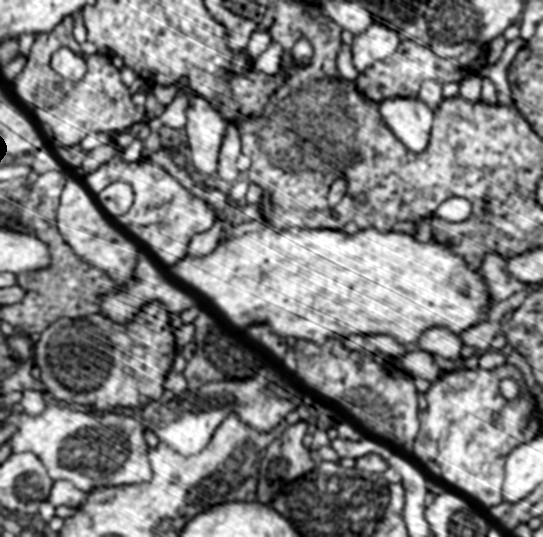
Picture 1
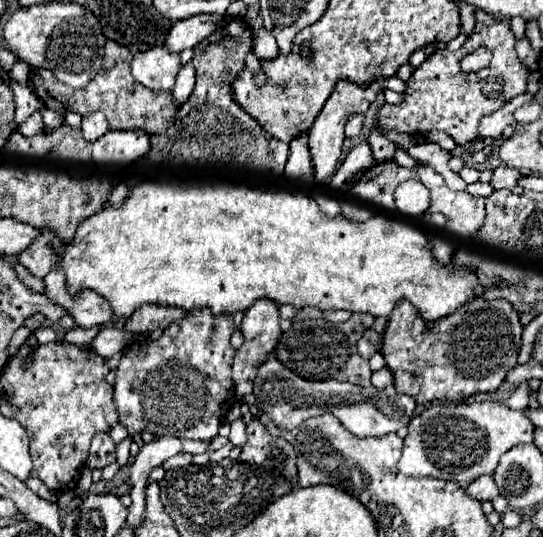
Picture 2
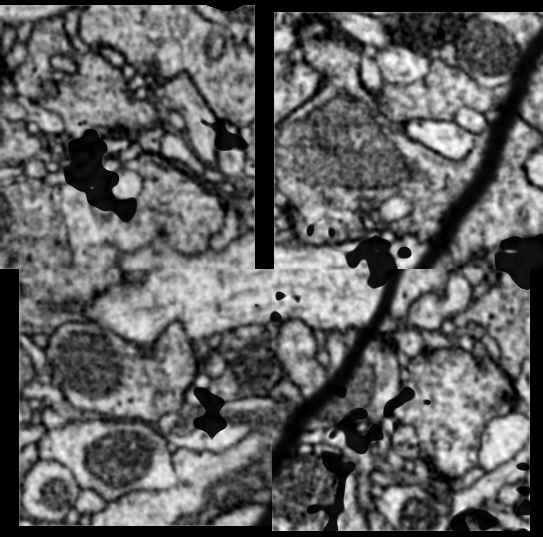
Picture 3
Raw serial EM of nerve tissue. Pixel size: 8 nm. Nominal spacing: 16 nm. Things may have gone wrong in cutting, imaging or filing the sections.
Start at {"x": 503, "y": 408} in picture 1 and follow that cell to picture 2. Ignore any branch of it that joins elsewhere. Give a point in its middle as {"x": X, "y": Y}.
{"x": 63, "y": 398}

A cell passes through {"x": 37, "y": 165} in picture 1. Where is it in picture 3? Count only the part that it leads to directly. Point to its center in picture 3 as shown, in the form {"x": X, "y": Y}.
{"x": 34, "y": 168}

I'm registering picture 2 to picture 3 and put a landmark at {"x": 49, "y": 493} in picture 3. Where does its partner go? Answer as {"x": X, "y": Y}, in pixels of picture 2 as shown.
{"x": 522, "y": 479}

